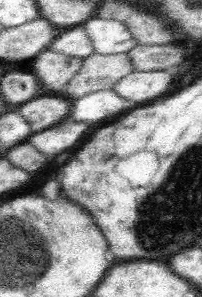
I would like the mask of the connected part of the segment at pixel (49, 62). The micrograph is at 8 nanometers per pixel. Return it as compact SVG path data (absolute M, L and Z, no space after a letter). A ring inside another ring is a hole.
M40 52L40 56L36 54L34 58L34 66L32 72L34 77L40 83L40 88L46 90L60 90L64 88L66 82L80 70L82 59L72 58L61 55L56 52Z

